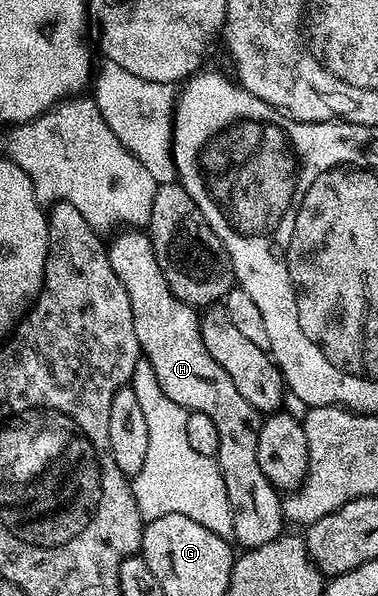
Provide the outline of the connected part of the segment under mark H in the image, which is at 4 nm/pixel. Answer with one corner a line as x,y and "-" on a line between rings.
120,230
112,238
112,244
110,240
107,245
110,266
126,286
126,294
130,294
134,334
138,334
143,359
154,370
162,394
189,412
206,414
218,430
218,454
214,459
226,482
235,543
247,550
274,542
274,538
285,535
286,521
281,493
268,481
266,474
262,474
262,466
258,466
261,413
238,394
230,374
226,374
210,356
210,350
206,350
200,333
201,317
193,305
182,303
170,290
147,231

